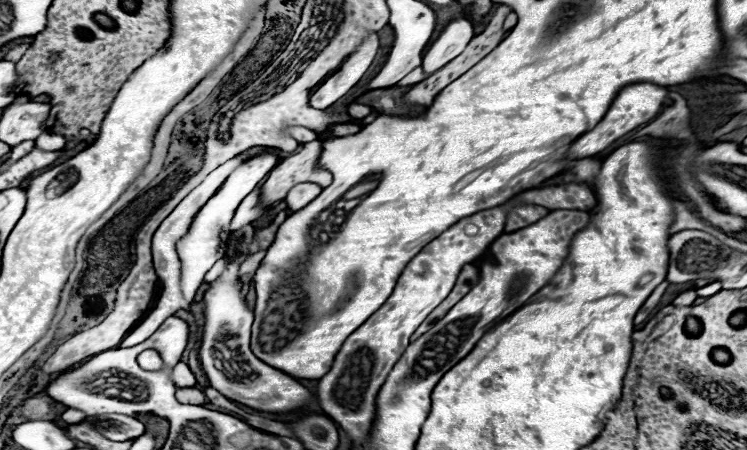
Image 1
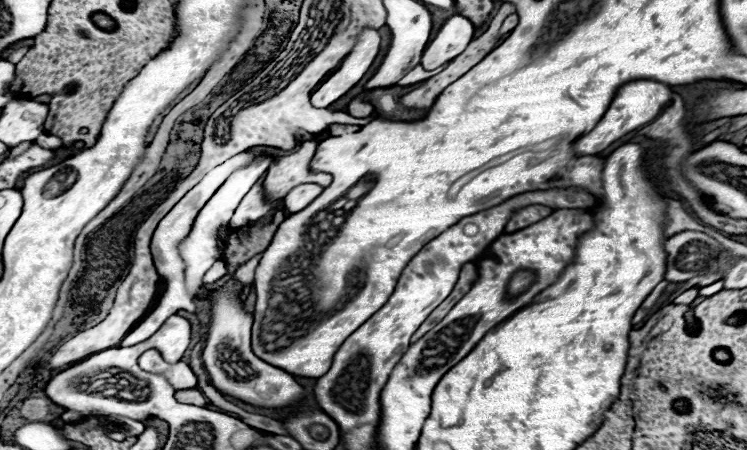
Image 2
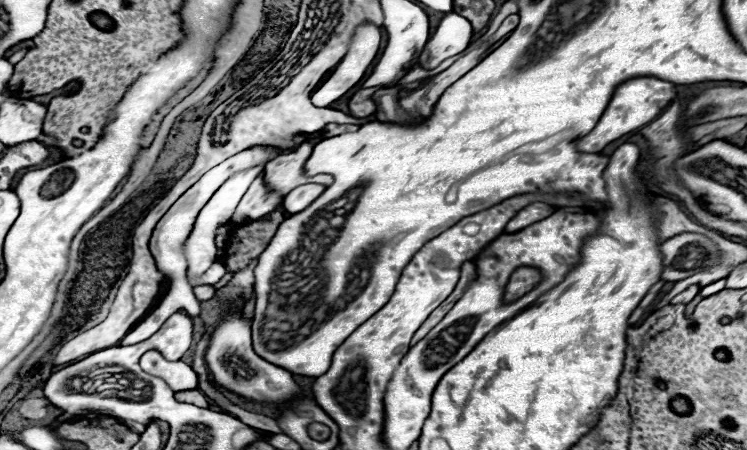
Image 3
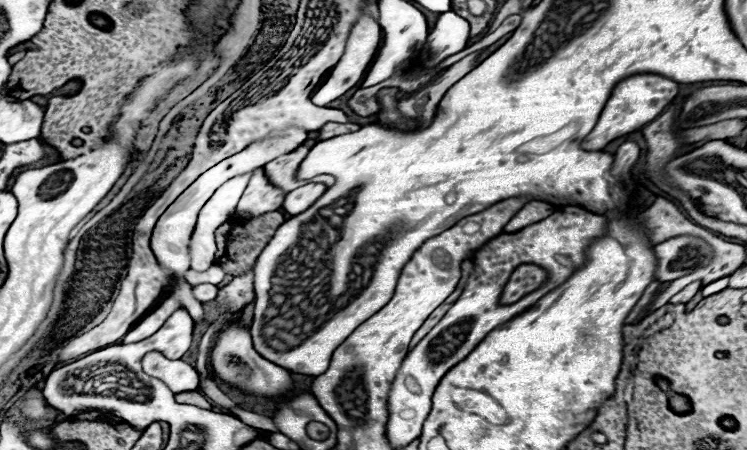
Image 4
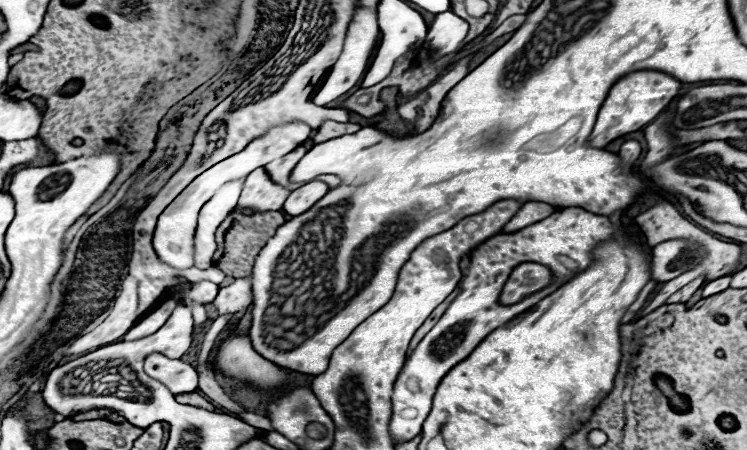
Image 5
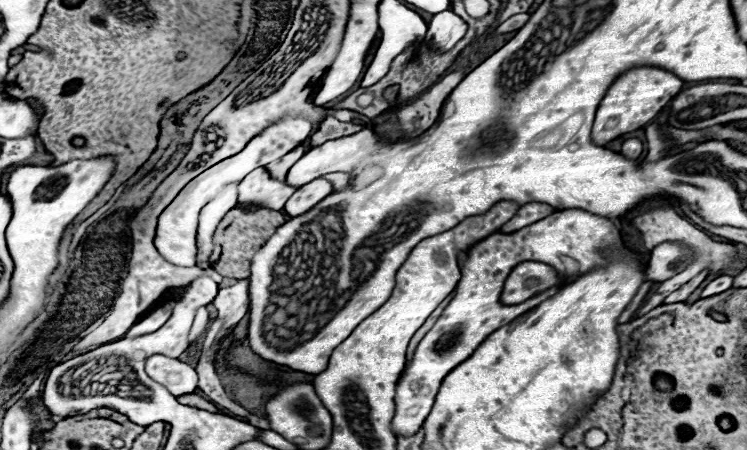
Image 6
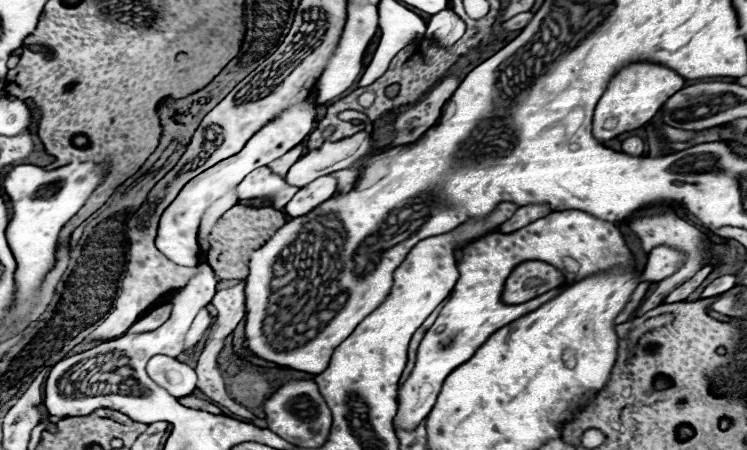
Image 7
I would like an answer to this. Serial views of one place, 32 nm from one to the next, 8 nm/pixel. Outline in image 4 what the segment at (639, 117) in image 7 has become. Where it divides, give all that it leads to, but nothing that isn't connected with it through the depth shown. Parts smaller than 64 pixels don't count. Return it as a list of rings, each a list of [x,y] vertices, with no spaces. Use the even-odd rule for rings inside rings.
[[[632,74],[624,80],[620,80],[620,84],[614,86],[604,110],[600,112],[600,118],[598,118],[594,130],[582,142],[582,148],[602,150],[612,140],[616,140],[624,134],[630,134],[634,130],[640,130],[642,126],[652,122],[676,98],[676,94],[678,94],[678,82],[664,78],[660,74]]]

